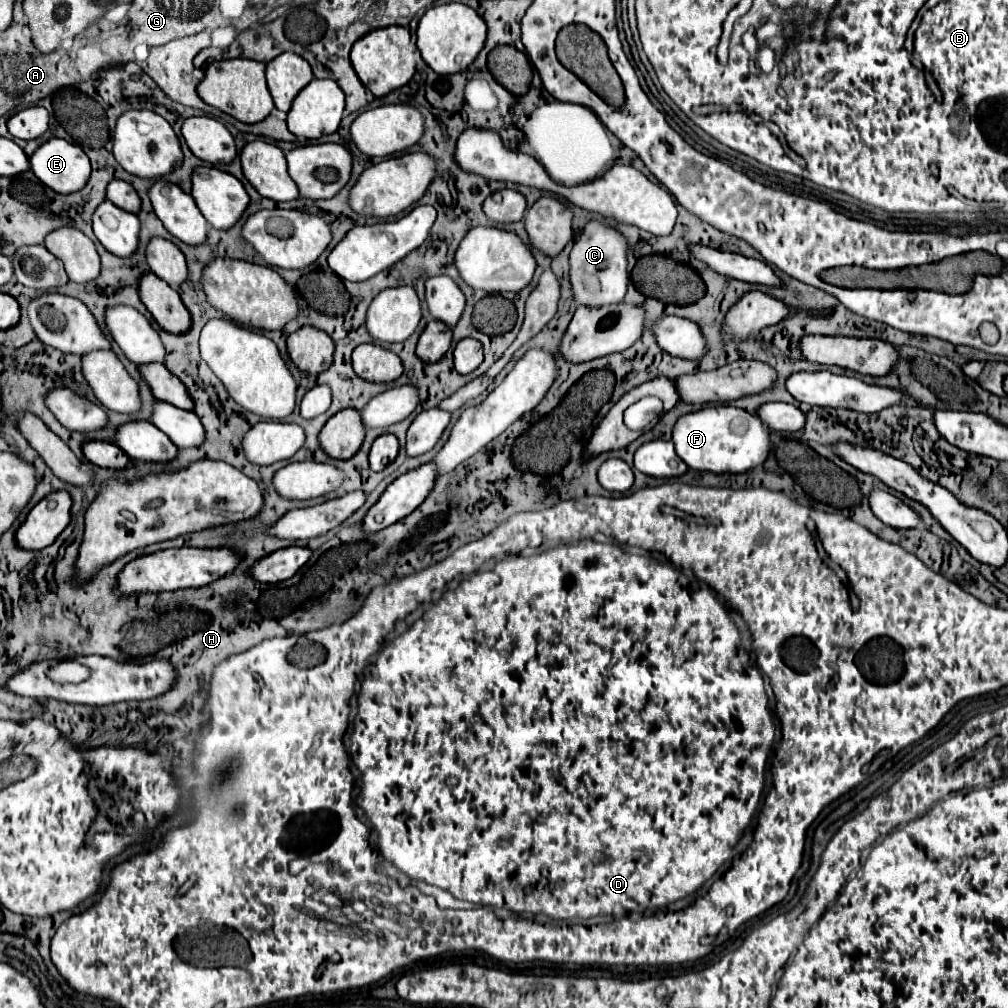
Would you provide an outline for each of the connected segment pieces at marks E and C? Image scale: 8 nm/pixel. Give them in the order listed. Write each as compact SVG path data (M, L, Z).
M49 139L31 155L33 173L55 193L75 193L85 187L91 163L85 151L65 139Z
M589 221L575 241L571 251L571 285L575 293L575 301L579 305L601 307L603 303L619 303L623 301L629 285L629 271L627 271L627 253L629 243L627 239L613 227L605 225L603 221Z

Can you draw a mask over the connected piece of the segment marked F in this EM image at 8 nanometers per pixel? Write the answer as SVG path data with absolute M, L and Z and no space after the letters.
M709 407L679 419L673 431L677 455L695 471L745 473L763 465L771 451L769 431L761 419L735 407Z

